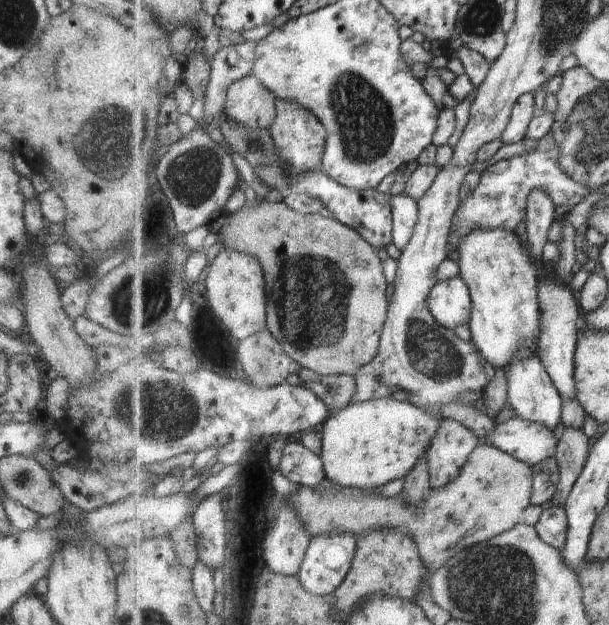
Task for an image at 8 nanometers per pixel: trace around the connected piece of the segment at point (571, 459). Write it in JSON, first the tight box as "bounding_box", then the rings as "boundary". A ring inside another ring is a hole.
{"bounding_box":[553,428,591,506],"boundary":[[[565,428],[557,445],[556,457],[561,465],[561,482],[553,499],[554,505],[564,506],[568,501],[586,467],[591,449],[591,441],[582,428]]]}

